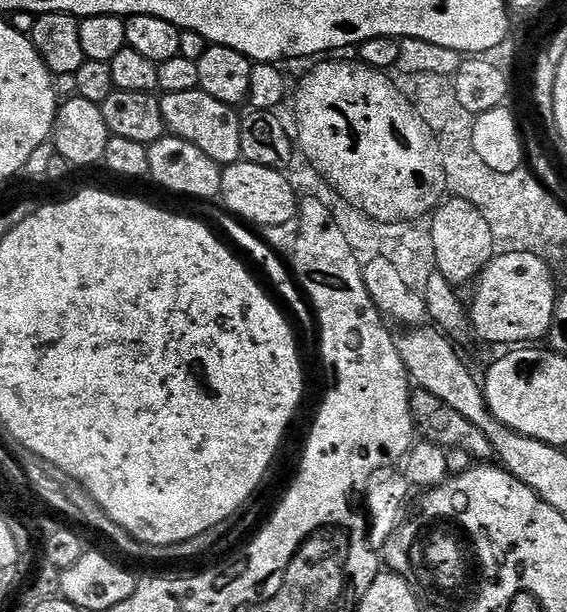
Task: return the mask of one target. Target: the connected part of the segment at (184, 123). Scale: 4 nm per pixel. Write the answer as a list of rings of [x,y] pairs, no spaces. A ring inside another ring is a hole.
[[[200,88],[182,91],[176,95],[166,93],[161,97],[161,106],[165,128],[172,136],[199,147],[199,151],[203,151],[203,155],[207,155],[207,159],[211,159],[216,165],[224,167],[242,160],[239,143],[242,114],[234,106],[219,103],[219,99],[207,95],[207,91]]]

